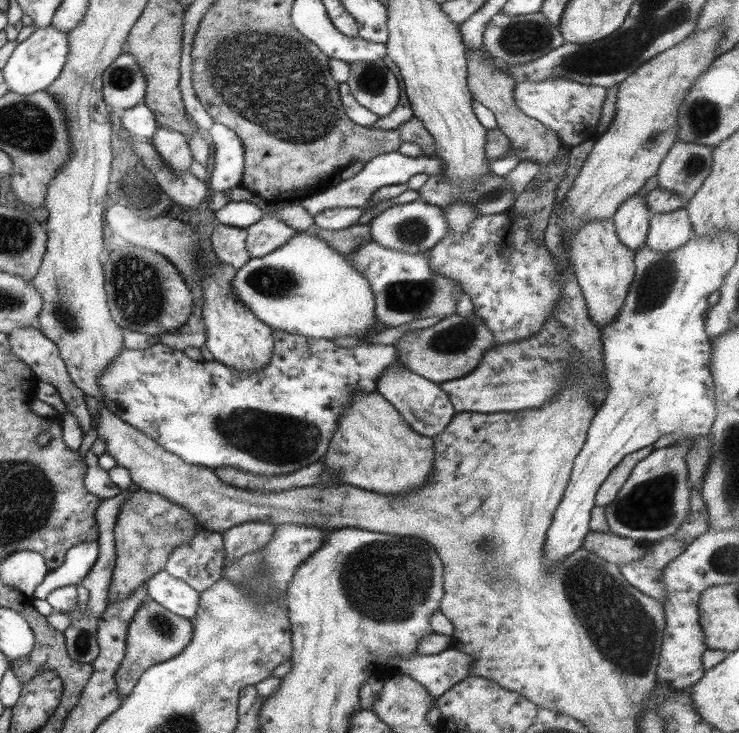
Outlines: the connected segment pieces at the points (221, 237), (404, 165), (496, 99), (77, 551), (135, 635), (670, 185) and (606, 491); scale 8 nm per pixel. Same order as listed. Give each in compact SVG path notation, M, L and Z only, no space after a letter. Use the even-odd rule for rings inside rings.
M215 224L208 240L212 255L219 262L229 264L236 270L250 259L245 246L245 229Z
M396 150L379 154L365 162L363 168L347 180L338 180L335 184L329 185L329 187L323 192L318 192L309 197L305 197L300 200L301 208L307 211L307 214L313 218L317 213L329 209L335 208L363 208L367 200L373 196L372 192L377 188L384 186L393 186L395 184L406 184L407 180L413 176L413 174L428 174L439 175L444 170L442 160L435 157L416 156L415 158L409 158L399 154Z
M466 48L465 53L467 89L469 89L472 100L481 103L485 109L493 113L496 128L509 140L510 148L515 151L519 161L528 160L546 166L558 148L562 146L559 138L549 128L541 125L535 119L525 116L517 109L513 101L515 83L512 77L509 78L495 66L489 66L485 62L484 54L477 49L467 50Z
M96 540L71 547L65 554L64 562L45 574L41 584L35 588L33 599L43 600L51 590L61 586L77 587L77 582L83 580L91 565L95 564L97 556Z
M152 600L139 606L126 632L123 658L117 670L114 670L113 681L117 685L117 695L123 699L127 697L146 668L177 656L189 644L191 637L192 622L187 619L169 613Z
M675 142L661 161L655 178L659 187L679 196L685 202L685 208L707 178L711 165L711 147L693 142Z
M652 445L646 446L641 450L626 454L618 463L614 466L606 479L602 482L597 489L594 496L594 506L605 507L607 506L617 494L617 491L622 487L622 484L627 480L631 469L639 462L645 455L648 455L654 448Z

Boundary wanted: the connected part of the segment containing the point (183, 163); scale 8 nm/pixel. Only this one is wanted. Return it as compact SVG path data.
M158 126L153 134L151 145L176 173L181 174L183 171L188 171L192 155L188 147L188 140L185 140L183 134Z

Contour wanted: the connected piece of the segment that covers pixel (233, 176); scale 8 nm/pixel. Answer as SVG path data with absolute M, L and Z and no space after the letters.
M217 122L207 132L213 146L213 169L209 174L207 188L215 192L225 192L228 188L240 186L244 164L243 147L239 138Z

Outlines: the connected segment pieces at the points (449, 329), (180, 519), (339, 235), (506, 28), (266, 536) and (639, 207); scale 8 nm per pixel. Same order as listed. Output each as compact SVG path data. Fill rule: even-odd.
M472 312L465 317L459 317L454 313L430 327L407 331L396 343L393 346L398 362L405 369L435 384L469 374L482 356L494 346L493 336L485 328L483 321Z
M141 489L128 491L128 498L120 506L114 528L116 562L111 576L111 584L106 605L133 595L149 578L165 569L167 558L175 547L179 547L201 530L196 518L182 506L172 503L160 494Z
M312 225L305 233L315 235L323 239L333 250L339 254L348 256L352 254L358 246L372 240L368 225L353 225L343 230L323 230Z
M540 12L516 15L497 13L482 31L482 45L486 52L505 65L527 65L563 43L560 29L547 21Z
M246 522L224 530L222 533L224 564L239 560L243 554L260 550L274 535L274 525L262 522Z
M637 192L627 198L617 212L613 213L612 221L619 242L629 250L645 244L648 231L649 210L645 206L645 193Z

